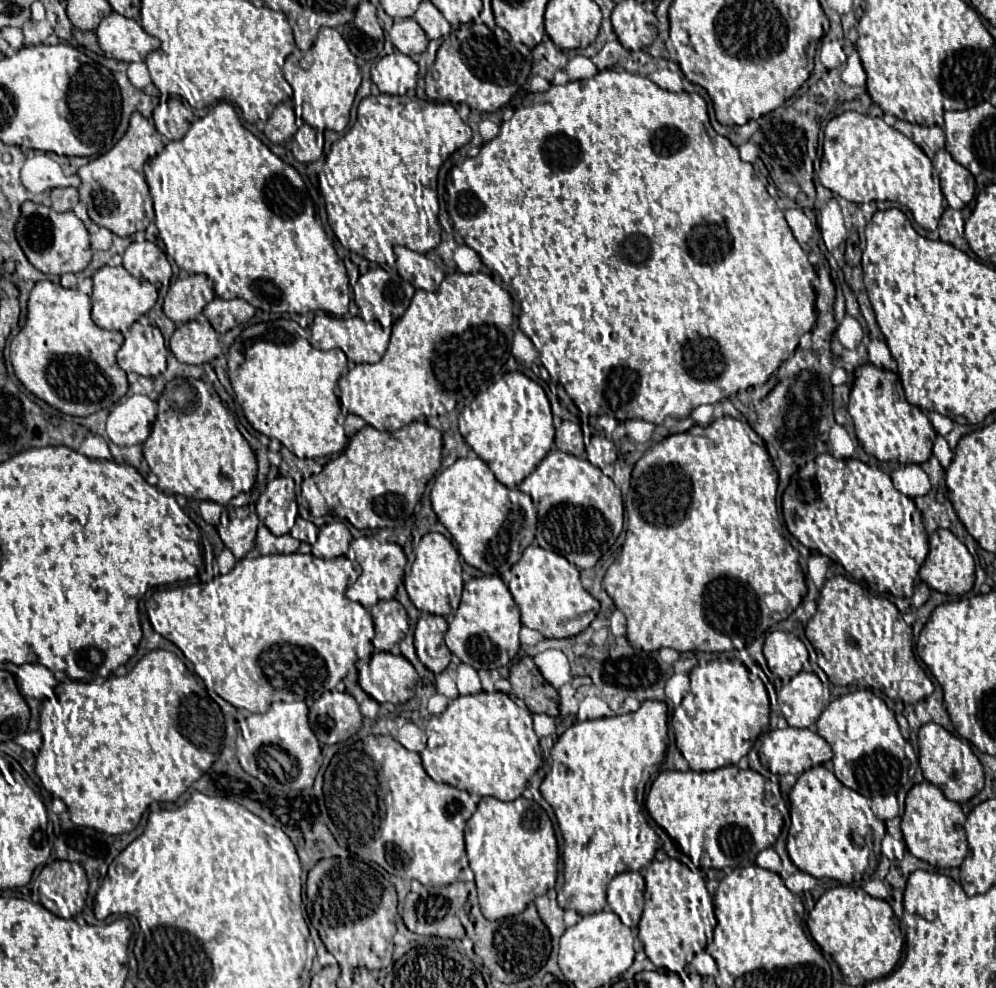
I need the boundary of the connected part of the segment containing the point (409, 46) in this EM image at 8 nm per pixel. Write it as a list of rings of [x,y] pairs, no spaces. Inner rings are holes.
[[[413,17],[407,19],[399,19],[395,21],[395,25],[391,27],[391,41],[393,45],[405,53],[405,55],[413,55],[413,53],[423,53],[429,45],[427,35],[423,33],[423,29],[419,29],[419,23]]]

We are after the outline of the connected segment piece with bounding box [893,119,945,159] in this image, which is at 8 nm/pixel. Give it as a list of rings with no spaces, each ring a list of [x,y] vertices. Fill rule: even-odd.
[[[897,119],[893,125],[897,131],[901,131],[905,137],[913,139],[923,151],[925,155],[931,159],[941,147],[945,147],[945,133],[941,131],[941,127],[933,125],[933,127],[923,127],[923,125],[913,125],[909,121],[901,121]]]

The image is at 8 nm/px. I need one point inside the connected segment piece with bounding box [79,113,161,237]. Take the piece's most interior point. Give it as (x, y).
(113, 188)

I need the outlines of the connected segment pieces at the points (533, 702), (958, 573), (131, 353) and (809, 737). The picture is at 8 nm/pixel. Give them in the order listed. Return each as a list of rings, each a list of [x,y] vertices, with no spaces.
[[[521,657],[509,671],[511,693],[521,699],[531,713],[547,713],[551,717],[559,715],[559,693],[545,681],[531,657]]]
[[[937,529],[929,537],[929,555],[925,563],[919,569],[921,579],[935,591],[947,593],[947,595],[965,595],[971,591],[975,581],[975,561],[967,547],[949,531],[949,529]]]
[[[135,323],[125,333],[125,343],[117,353],[119,367],[143,377],[159,377],[167,369],[167,347],[155,325]]]
[[[787,727],[787,729],[775,729],[769,731],[761,737],[761,747],[759,747],[759,759],[763,763],[763,767],[767,767],[771,773],[777,775],[785,775],[785,773],[793,773],[793,775],[801,775],[803,771],[811,769],[813,765],[823,765],[833,757],[833,751],[829,747],[829,743],[817,735],[811,729],[795,729],[795,727]]]

